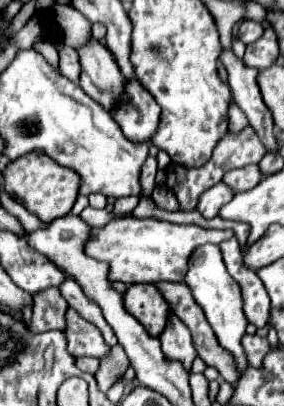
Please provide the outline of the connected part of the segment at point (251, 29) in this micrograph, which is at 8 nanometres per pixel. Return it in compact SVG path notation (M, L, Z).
M245 20L241 26L239 26L239 32L237 32L237 38L243 42L243 44L251 44L255 42L259 36L263 34L263 26L255 20Z

